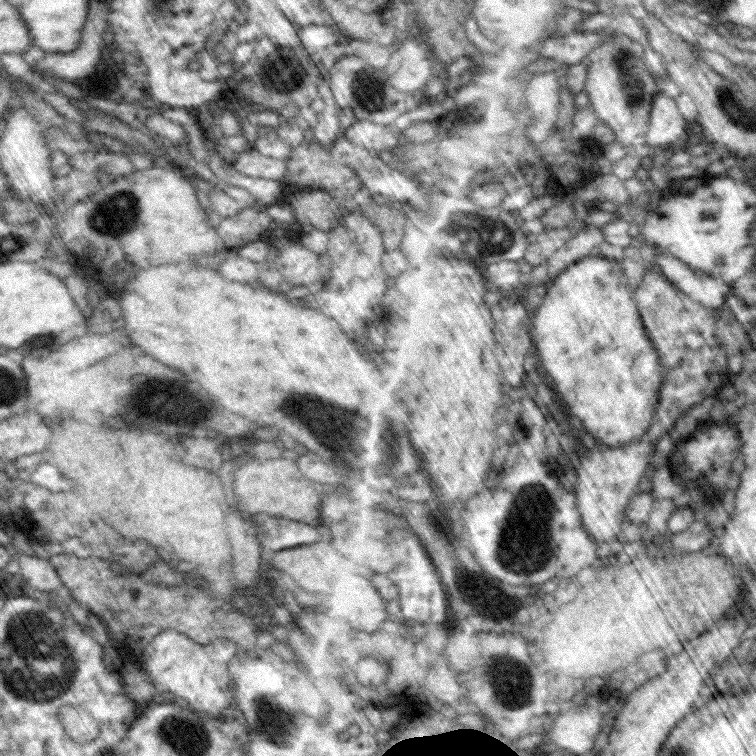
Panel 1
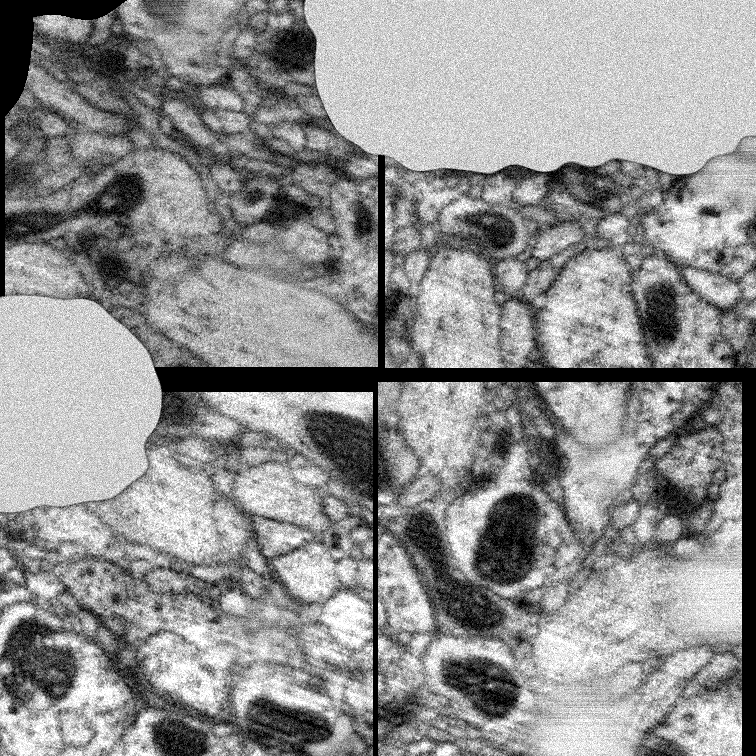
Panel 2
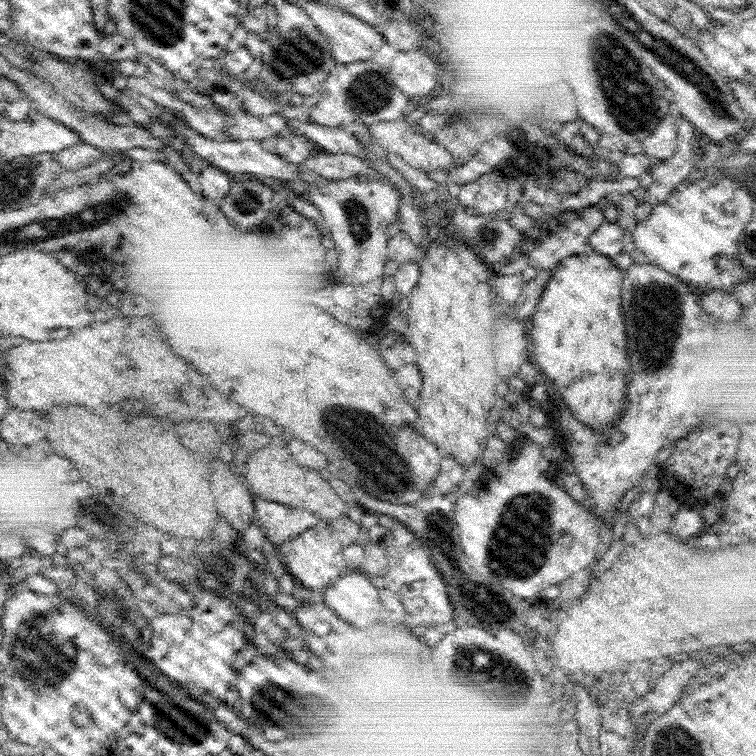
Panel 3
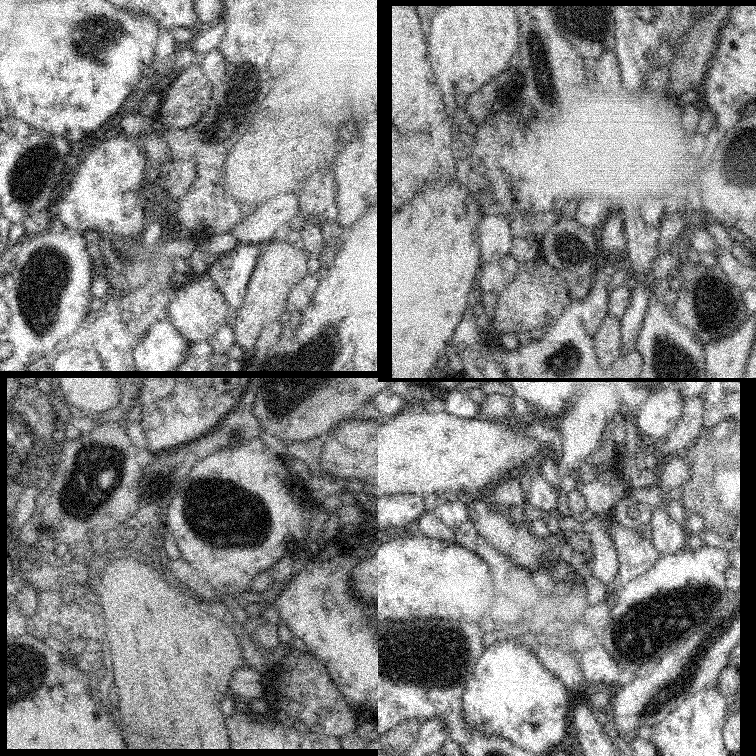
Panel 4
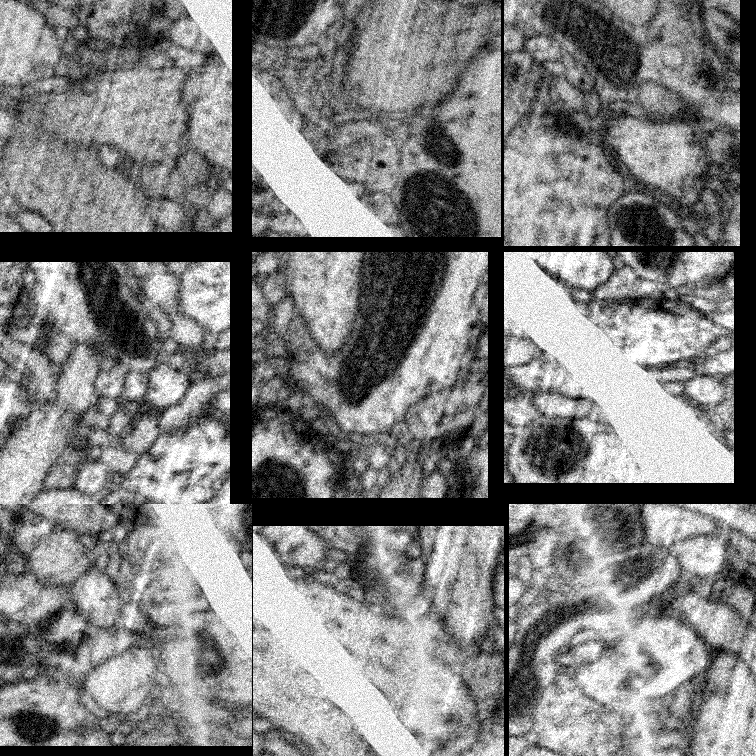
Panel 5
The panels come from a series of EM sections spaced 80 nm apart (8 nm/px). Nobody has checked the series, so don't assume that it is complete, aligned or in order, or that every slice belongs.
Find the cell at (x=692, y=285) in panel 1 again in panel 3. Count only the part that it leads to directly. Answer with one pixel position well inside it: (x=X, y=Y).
(x=722, y=305)

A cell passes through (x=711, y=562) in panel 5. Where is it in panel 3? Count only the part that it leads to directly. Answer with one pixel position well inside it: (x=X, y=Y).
(x=416, y=74)

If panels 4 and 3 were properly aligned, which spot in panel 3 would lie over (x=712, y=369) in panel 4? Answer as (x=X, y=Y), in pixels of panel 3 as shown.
(x=367, y=58)

